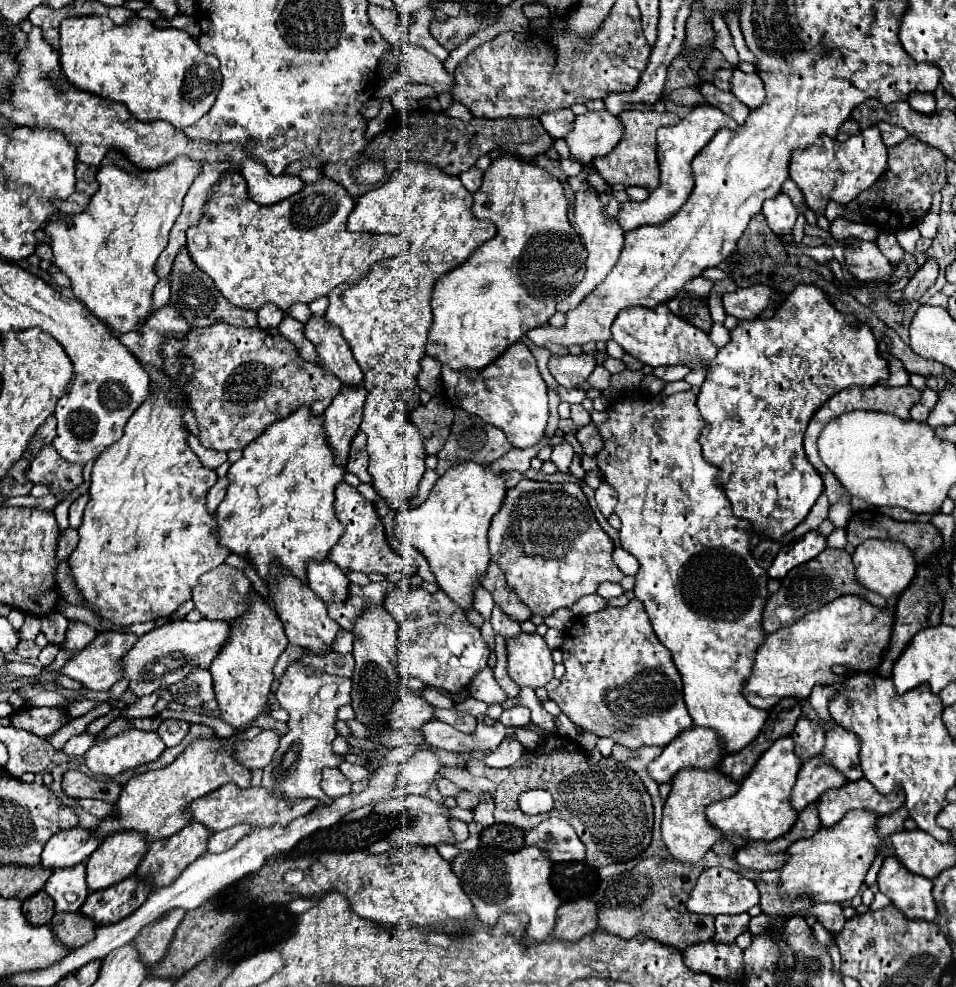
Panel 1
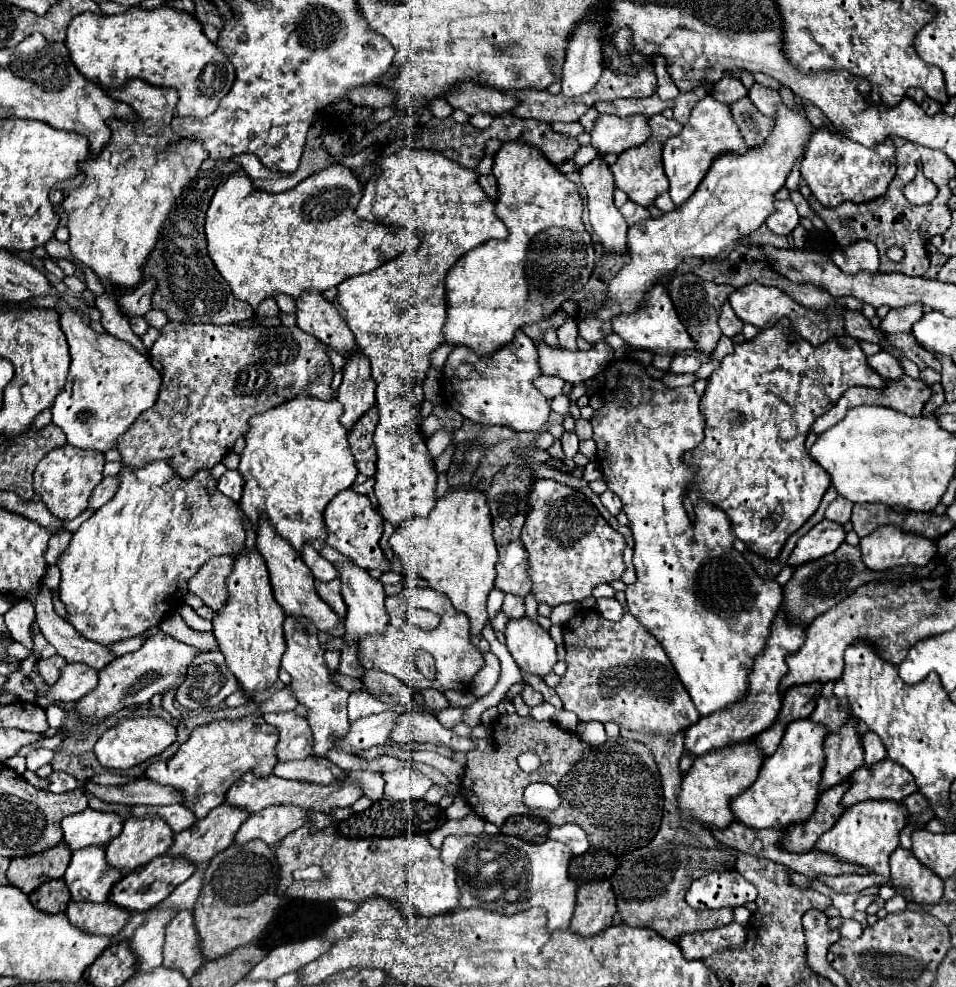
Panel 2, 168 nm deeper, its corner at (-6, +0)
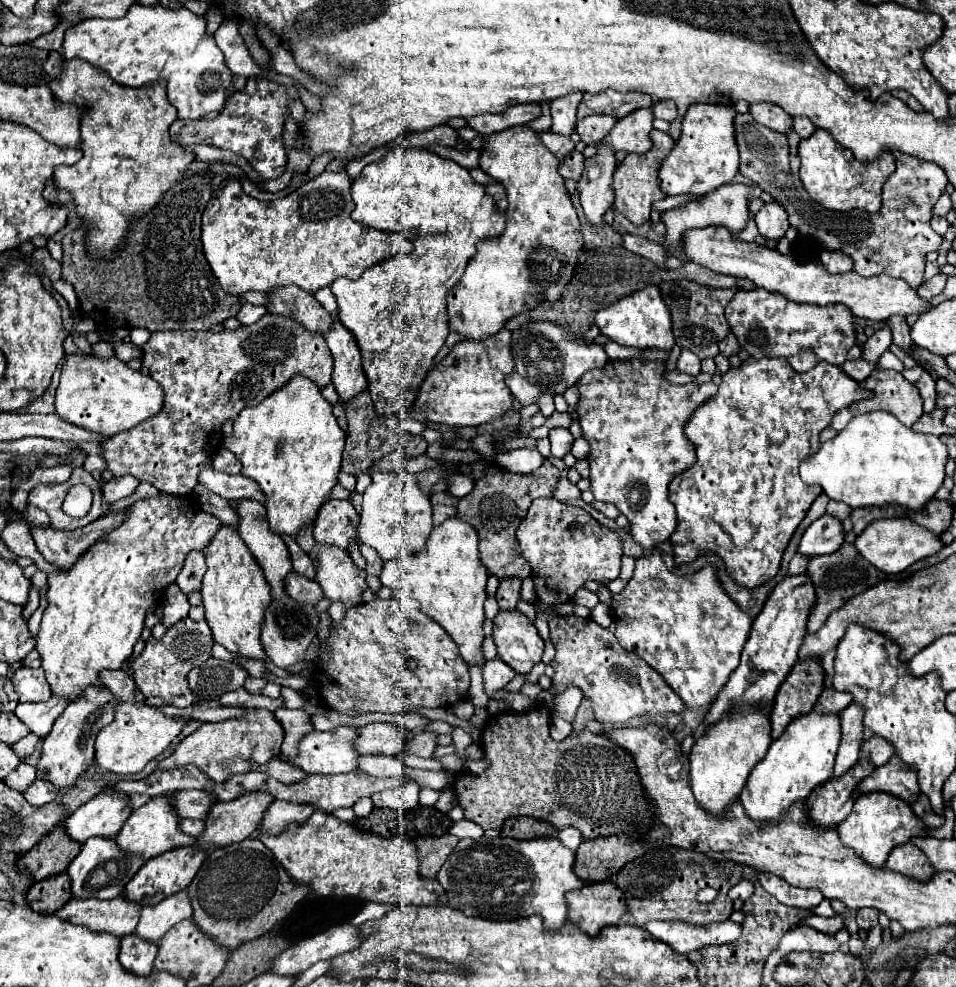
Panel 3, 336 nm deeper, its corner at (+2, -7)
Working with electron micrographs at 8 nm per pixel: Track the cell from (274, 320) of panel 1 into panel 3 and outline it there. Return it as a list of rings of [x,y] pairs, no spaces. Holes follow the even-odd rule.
[[[243,303],[241,311],[237,313],[237,319],[243,323],[243,325],[251,325],[255,321],[259,321],[263,315],[267,313],[265,307],[259,307],[259,305],[251,305],[251,303]]]

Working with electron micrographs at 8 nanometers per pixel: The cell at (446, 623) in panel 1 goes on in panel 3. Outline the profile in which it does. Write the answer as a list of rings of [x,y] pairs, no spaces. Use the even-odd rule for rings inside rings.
[[[375,599],[347,609],[339,629],[327,639],[331,657],[325,675],[319,677],[319,691],[329,707],[351,716],[369,711],[407,713],[413,707],[451,707],[467,695],[469,671],[455,641],[419,611],[419,603],[415,605],[417,625],[411,629],[397,599]],[[407,659],[417,661],[417,671],[405,667]]]

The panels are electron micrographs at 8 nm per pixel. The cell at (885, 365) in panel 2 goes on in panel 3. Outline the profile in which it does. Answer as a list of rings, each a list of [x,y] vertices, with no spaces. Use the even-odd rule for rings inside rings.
[[[857,359],[857,361],[845,361],[843,363],[843,371],[849,373],[855,381],[865,381],[871,371],[875,369],[875,363],[867,363],[867,359]]]

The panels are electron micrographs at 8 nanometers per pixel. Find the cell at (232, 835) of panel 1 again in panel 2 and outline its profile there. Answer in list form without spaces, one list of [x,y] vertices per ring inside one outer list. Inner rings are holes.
[[[279,804],[279,806],[267,806],[257,814],[251,814],[243,826],[239,828],[235,842],[245,844],[249,840],[261,838],[269,846],[275,846],[279,840],[283,840],[289,832],[301,828],[309,818],[309,810],[299,808],[295,804]]]

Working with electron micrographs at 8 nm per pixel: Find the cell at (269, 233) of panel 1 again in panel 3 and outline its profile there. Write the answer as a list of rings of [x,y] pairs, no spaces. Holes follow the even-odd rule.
[[[345,169],[337,173],[325,171],[287,197],[275,201],[259,201],[255,197],[249,197],[239,181],[229,181],[215,197],[211,197],[211,203],[207,203],[201,233],[205,259],[209,261],[223,291],[239,299],[249,291],[269,293],[277,287],[289,285],[297,285],[309,293],[315,293],[321,287],[329,287],[339,277],[361,277],[367,269],[371,269],[379,261],[385,261],[389,255],[411,253],[413,243],[403,235],[377,231],[351,219],[353,199],[349,195],[349,189],[351,179]]]

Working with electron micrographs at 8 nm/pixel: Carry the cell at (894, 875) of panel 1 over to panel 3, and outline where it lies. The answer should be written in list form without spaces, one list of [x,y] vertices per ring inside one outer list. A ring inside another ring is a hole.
[[[903,843],[903,845],[897,845],[887,863],[885,863],[887,869],[895,871],[895,873],[901,873],[905,877],[911,877],[915,881],[929,881],[933,877],[933,867],[929,865],[927,857],[911,843]]]

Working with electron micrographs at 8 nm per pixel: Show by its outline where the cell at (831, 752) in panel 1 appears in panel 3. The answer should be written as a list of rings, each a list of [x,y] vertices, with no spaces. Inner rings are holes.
[[[871,737],[861,743],[861,759],[869,759],[875,767],[885,765],[889,757],[893,757],[893,753],[893,747],[881,737]]]

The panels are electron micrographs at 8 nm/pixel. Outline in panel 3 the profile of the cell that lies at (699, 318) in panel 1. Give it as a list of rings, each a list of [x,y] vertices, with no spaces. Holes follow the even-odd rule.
[[[687,279],[681,281],[667,281],[659,285],[665,305],[671,311],[673,321],[673,335],[681,349],[693,351],[699,359],[715,357],[719,353],[717,343],[725,339],[729,333],[729,323],[723,317],[725,305],[731,301],[731,297],[737,293],[737,289],[711,289]]]

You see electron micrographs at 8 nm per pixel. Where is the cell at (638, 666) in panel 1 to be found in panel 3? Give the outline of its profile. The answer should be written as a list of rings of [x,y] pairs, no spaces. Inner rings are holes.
[[[577,615],[555,617],[549,621],[549,629],[551,641],[557,649],[557,655],[551,661],[551,667],[555,669],[555,695],[563,693],[567,687],[579,687],[581,693],[591,701],[595,719],[599,723],[621,725],[633,717],[685,711],[683,701],[663,681],[663,677],[635,653],[623,649],[615,635],[609,629],[599,627],[593,619],[583,619]]]

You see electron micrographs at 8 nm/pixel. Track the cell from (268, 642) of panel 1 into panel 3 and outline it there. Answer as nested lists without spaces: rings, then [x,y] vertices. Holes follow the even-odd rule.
[[[221,527],[215,535],[215,539],[211,539],[207,551],[205,551],[205,561],[207,561],[207,573],[203,577],[203,607],[205,607],[205,621],[211,627],[213,633],[213,641],[223,645],[227,651],[239,655],[241,659],[261,659],[265,661],[265,651],[263,645],[259,643],[259,635],[263,629],[263,615],[271,603],[271,587],[265,583],[265,575],[261,571],[261,567],[257,565],[255,557],[251,555],[251,551],[247,549],[247,545],[243,543],[243,539],[239,537],[239,533],[233,527]]]

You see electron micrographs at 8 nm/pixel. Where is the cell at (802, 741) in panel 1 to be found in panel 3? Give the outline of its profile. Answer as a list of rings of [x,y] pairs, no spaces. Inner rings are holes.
[[[825,689],[821,695],[819,695],[819,699],[817,699],[817,703],[815,703],[815,707],[813,707],[813,711],[815,713],[841,713],[845,707],[849,707],[851,705],[851,695],[847,695],[847,693],[839,693],[839,691],[835,691],[835,689]]]

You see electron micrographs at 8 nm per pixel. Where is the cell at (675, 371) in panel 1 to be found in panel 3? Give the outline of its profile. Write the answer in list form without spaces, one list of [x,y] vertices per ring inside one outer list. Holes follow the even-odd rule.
[[[681,351],[677,359],[677,371],[687,373],[687,375],[699,375],[701,373],[701,361],[691,353],[691,351]]]

